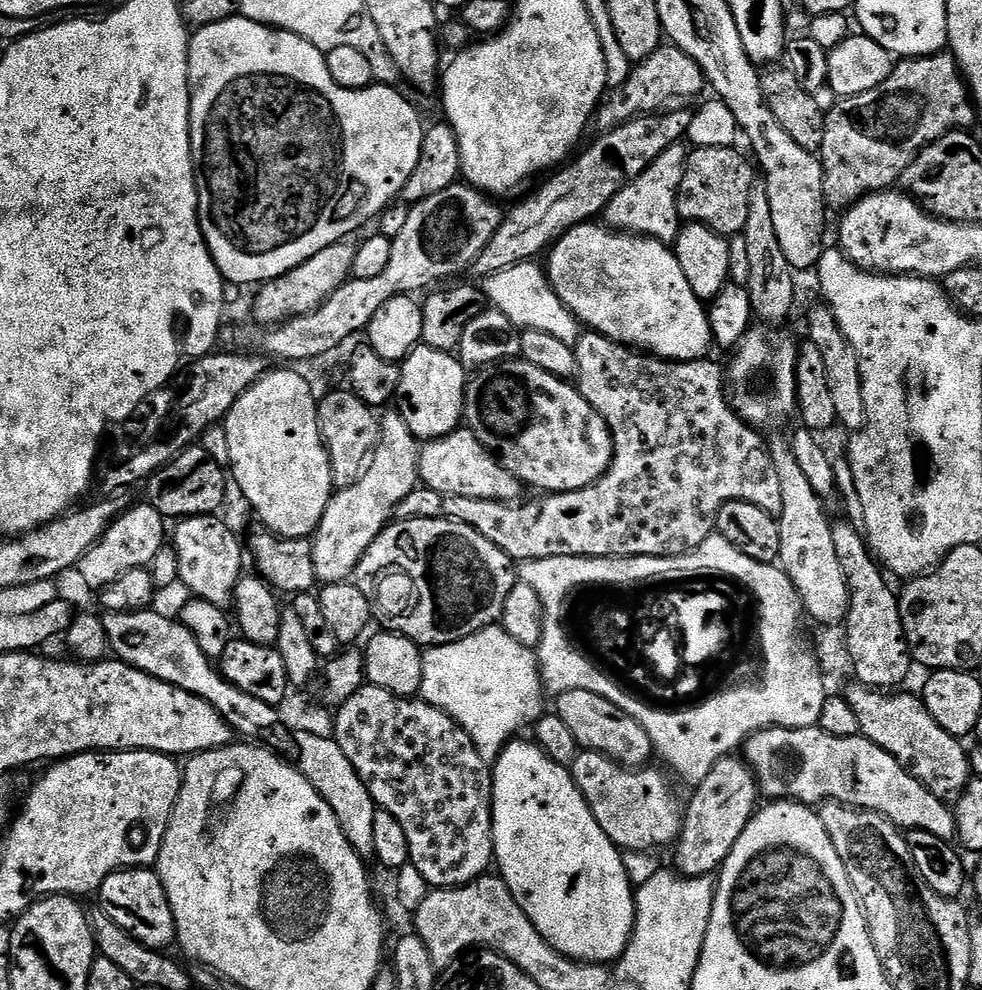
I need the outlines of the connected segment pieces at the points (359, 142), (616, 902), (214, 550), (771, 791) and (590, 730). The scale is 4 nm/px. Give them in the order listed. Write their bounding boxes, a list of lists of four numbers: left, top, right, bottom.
[[188,14,425,285],[491,738,636,965],[170,515,246,610],[742,727,957,842],[555,690,654,768]]

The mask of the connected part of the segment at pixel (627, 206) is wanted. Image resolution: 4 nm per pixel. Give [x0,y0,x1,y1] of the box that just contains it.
[605,144,687,245]

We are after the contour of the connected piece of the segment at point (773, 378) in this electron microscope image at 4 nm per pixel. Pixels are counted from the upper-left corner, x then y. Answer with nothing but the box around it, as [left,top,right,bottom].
[726,326,798,430]

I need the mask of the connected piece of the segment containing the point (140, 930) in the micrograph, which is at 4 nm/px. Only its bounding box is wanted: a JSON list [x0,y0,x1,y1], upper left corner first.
[98,867,176,950]

